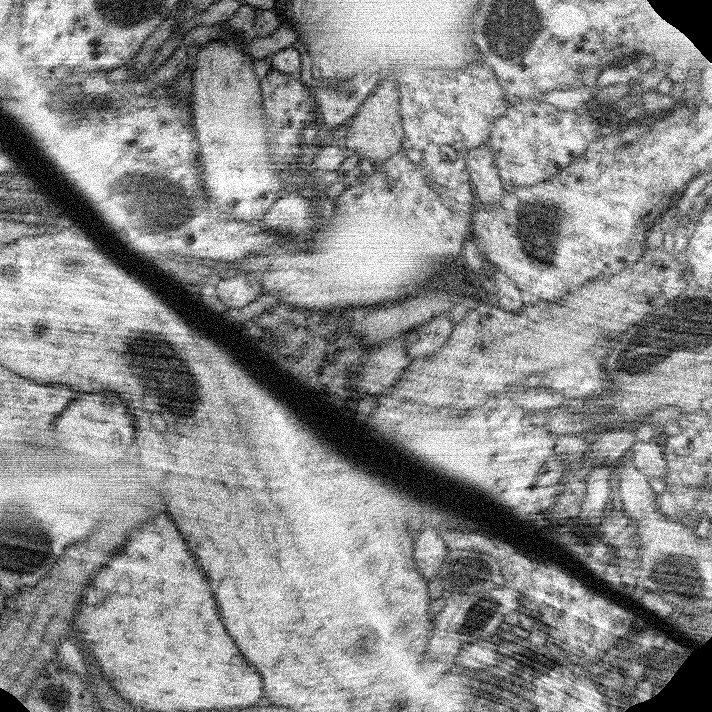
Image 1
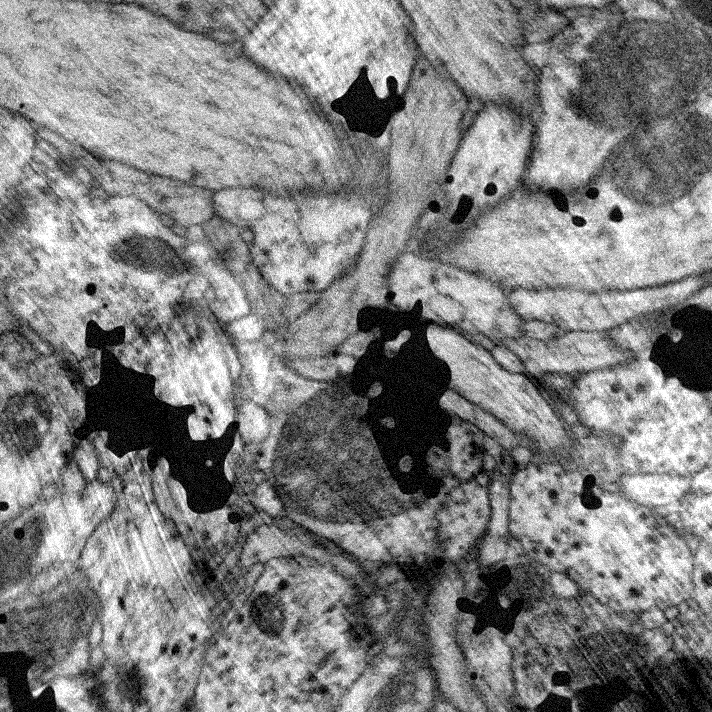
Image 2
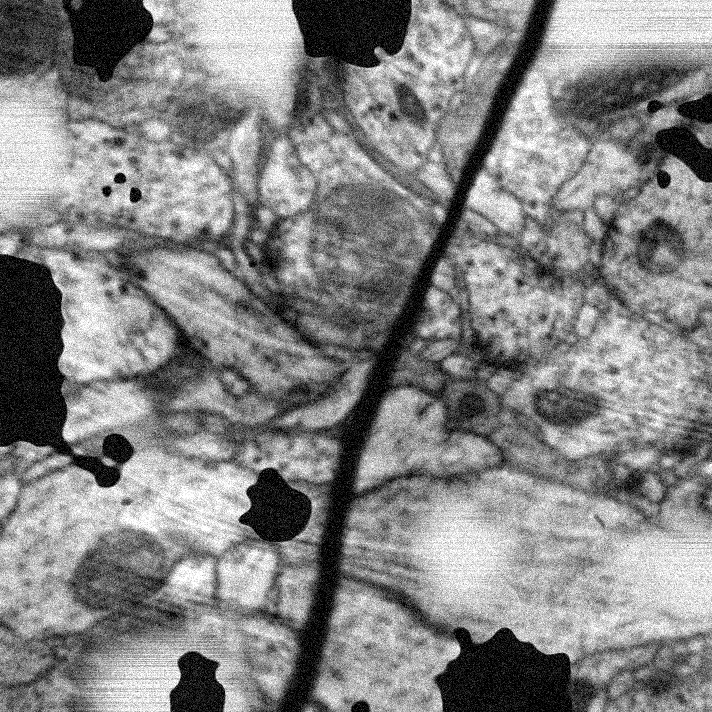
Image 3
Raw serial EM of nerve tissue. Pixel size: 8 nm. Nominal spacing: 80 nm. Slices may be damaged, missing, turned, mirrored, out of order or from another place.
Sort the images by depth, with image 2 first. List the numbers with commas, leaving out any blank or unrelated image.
2, 3, 1

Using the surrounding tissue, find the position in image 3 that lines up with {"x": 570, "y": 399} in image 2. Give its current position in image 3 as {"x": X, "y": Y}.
{"x": 166, "y": 333}

